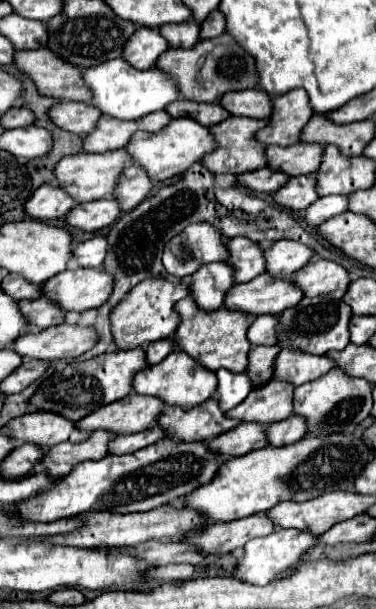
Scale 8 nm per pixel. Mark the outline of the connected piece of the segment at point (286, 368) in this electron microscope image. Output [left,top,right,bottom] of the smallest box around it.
[273,349,335,387]

